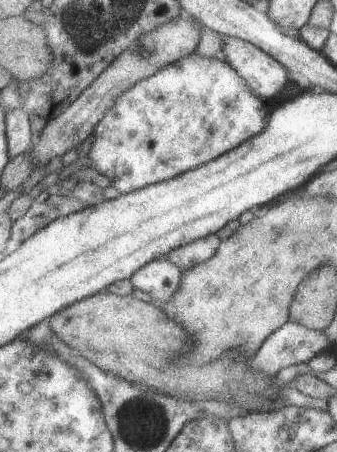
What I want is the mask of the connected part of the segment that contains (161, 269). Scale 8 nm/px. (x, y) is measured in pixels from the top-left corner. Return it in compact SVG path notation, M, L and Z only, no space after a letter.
M169 258L153 260L142 267L130 280L137 289L151 295L152 301L163 305L180 288L184 271Z

